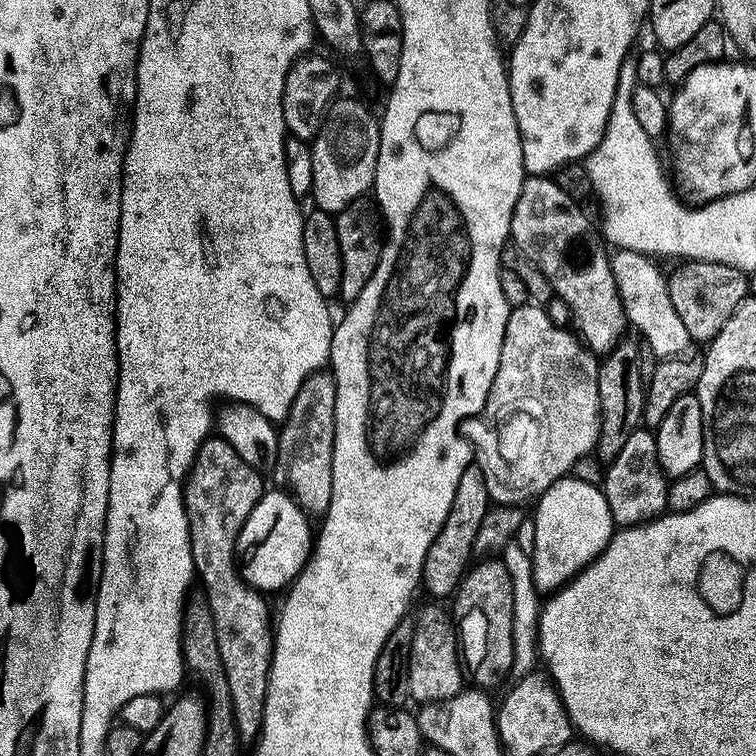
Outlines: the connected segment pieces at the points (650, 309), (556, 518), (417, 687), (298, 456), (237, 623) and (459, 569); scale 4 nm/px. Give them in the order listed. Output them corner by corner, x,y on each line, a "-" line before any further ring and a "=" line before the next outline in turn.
619,249
611,259
612,275
623,299
629,325
646,338
655,359
679,359
693,345
686,325
670,299
668,276
645,254
=
573,478
562,479
546,490
535,507
536,541
532,544
530,575
541,593
555,594
607,550
618,525
603,491
=
433,605
415,623
414,645
411,646
411,656
408,659
412,700
418,704
447,703
466,688
466,672
455,621
449,613
447,615
438,608
439,605
=
331,371
315,372
298,394
280,432
280,463
284,480
297,504
309,514
328,515
334,486
334,446
338,390
=
209,438
201,445
184,485
184,509
188,511
188,529
196,575
199,583
204,583
203,595
214,618
214,626
218,634
218,650
222,654
222,664
226,670
226,678
230,682
230,694
234,702
234,716
240,731
240,739
249,746
259,741
260,731
264,729
266,698
272,673
272,651
276,648
274,612
268,609
268,604
264,601
267,599
244,579
238,567
240,535
250,514
254,514
258,502
266,491
266,485
260,476
263,475
257,469
246,466
246,462
242,462
234,446
230,446
223,438
=
479,466
468,468
466,474
462,474
462,482
458,482
458,494
454,494
454,506
450,510
450,518
442,534
438,534
434,546
430,546
430,554
426,558
422,588
425,593
428,591
430,595
437,596
437,601
444,602
442,600
447,596
448,599
455,597
456,591
460,589
460,584
474,560
482,518
486,518
491,504
492,499
486,490
482,470

